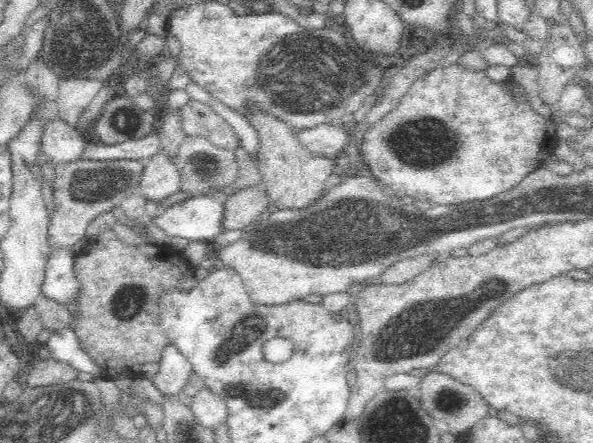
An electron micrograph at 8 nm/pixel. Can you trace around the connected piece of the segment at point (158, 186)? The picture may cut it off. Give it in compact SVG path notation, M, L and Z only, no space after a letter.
M157 152L151 160L145 162L139 194L147 198L147 202L159 204L161 200L177 194L181 190L181 172L175 162L167 160L161 152Z

